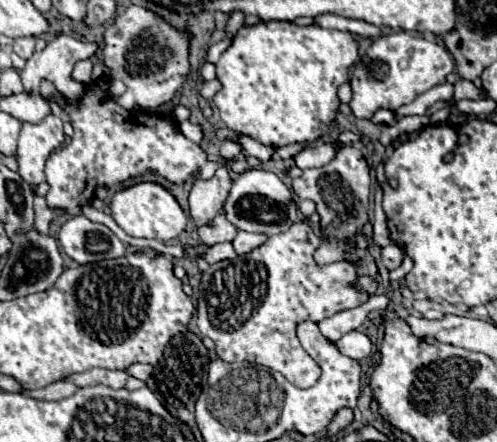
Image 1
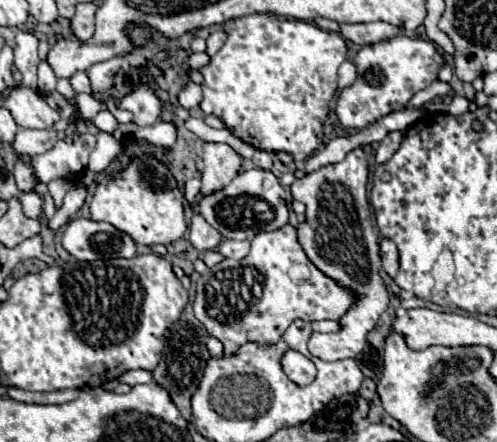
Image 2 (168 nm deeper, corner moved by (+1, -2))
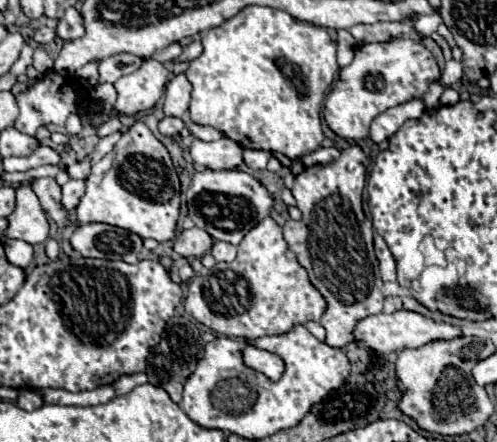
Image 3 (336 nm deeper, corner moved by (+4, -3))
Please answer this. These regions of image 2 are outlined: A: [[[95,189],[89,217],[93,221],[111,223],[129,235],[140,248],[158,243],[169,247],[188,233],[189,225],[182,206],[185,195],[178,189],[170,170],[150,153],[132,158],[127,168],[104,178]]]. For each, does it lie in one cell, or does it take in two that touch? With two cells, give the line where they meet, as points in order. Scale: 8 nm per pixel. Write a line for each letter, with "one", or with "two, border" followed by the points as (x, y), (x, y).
A: one

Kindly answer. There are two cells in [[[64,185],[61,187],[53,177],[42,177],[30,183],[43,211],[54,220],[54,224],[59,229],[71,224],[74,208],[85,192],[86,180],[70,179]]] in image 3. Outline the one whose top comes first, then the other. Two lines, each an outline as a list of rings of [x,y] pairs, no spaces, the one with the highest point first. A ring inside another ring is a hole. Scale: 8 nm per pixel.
[[[39,178],[30,183],[39,198],[43,211],[54,220],[59,229],[71,224],[73,212],[70,212],[62,203],[62,187],[55,181],[55,178]]]
[[[70,179],[62,187],[62,203],[65,205],[65,208],[74,211],[75,206],[78,204],[78,200],[81,199],[83,193],[86,189],[86,180],[73,180]]]

